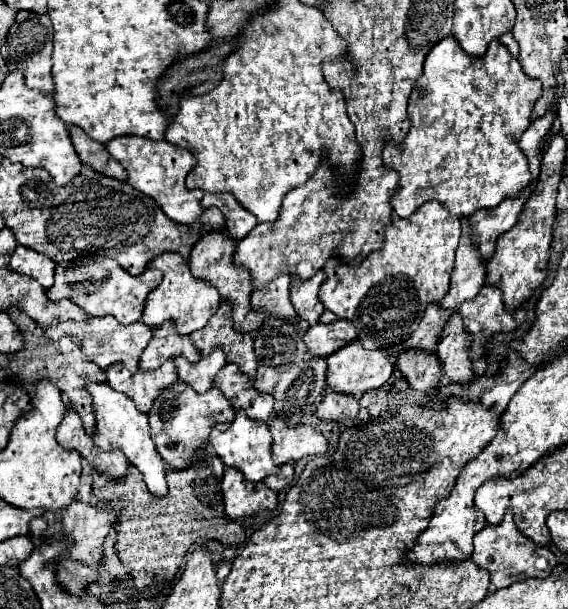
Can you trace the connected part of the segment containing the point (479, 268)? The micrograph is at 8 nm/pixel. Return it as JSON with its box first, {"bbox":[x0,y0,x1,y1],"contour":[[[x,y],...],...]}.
{"bbox":[439,220,485,310],"contour":[[[461,220],[463,234],[457,248],[457,262],[451,274],[451,290],[439,302],[445,310],[457,310],[465,300],[473,300],[485,284],[485,264],[477,254],[477,246],[469,240],[469,220]]]}

